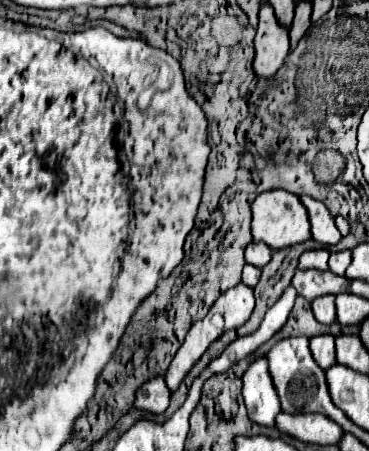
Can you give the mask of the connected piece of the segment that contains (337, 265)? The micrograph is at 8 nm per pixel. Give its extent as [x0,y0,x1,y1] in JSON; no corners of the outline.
[330,250,352,274]

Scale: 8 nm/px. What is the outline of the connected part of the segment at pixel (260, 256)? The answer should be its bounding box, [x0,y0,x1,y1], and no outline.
[246,242,272,268]

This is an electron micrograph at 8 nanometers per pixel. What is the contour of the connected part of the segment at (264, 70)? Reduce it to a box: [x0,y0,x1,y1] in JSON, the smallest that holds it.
[254,4,290,78]

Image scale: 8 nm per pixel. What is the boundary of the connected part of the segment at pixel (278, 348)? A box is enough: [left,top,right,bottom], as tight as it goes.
[268,336,352,434]

